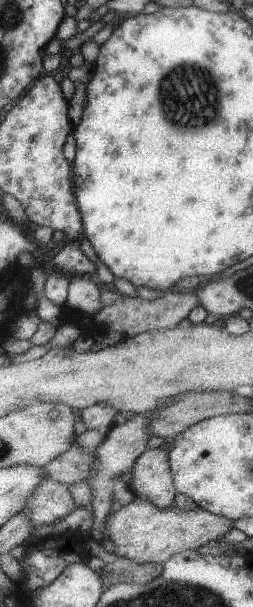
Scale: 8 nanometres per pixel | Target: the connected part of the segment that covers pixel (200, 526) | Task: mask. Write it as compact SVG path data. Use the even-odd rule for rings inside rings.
M137 497L113 512L105 520L104 536L109 538L116 548L117 556L126 558L129 564L164 563L173 555L186 550L199 550L205 544L220 541L234 528L234 521L219 516L207 509L181 509L172 505L159 508L151 501Z

